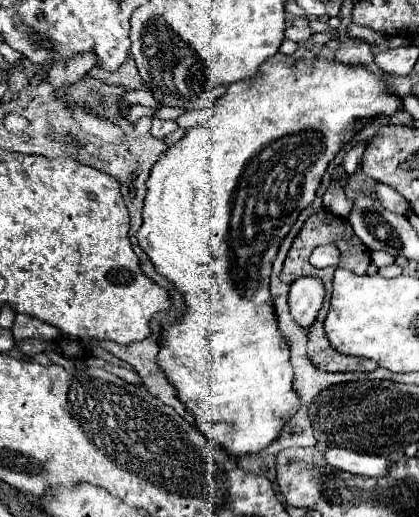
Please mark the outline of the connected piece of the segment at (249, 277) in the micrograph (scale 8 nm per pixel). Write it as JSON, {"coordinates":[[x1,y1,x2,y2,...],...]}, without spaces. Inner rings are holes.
{"coordinates":[[284,56,280,62,264,62,262,74,254,78,252,82,236,82,230,86,224,96,219,98,211,107,194,110,198,114,198,126,188,128,186,134,170,146,160,160,152,166,148,182,146,182,146,198,144,198,144,212,142,212,142,226,136,234,140,248,148,254,150,262,154,264,156,272,170,280,176,290,182,292,186,312,180,316,174,324,162,326,162,342,158,352,158,366,164,370,166,380,176,386,178,398,186,406,186,410,194,416,194,426,202,430,202,434,216,446,222,446,230,456,246,456,246,454,258,454,260,450,268,448,274,440,278,440,278,434,282,426,298,412,300,398,294,390,294,372,290,364,290,350,286,338,282,338,274,314,272,294,270,294,270,272,272,262,276,258,276,252,280,248,280,242,290,232,292,224,296,222,298,214,312,204,316,190,322,182,324,172,328,170,328,164,336,158,340,148,352,140,356,132,360,132,370,120,380,116,392,116,398,110,402,110,402,98,398,94,392,94,386,84,386,74,382,70,370,70,364,64,344,64,340,60,328,60,322,56,312,58,298,58],[290,136,290,144,272,144,280,138]]}

